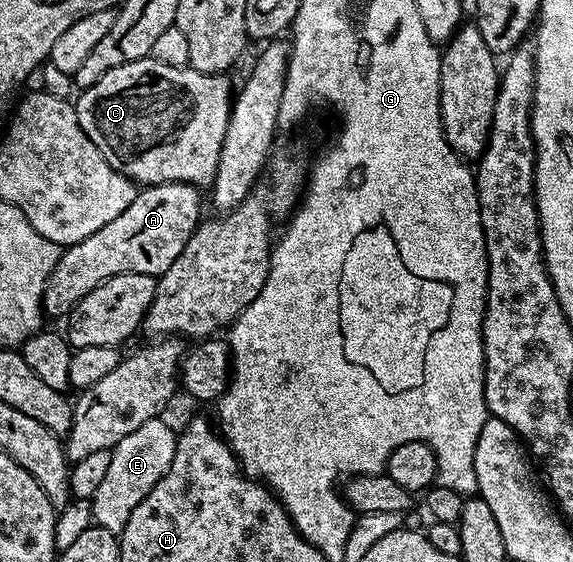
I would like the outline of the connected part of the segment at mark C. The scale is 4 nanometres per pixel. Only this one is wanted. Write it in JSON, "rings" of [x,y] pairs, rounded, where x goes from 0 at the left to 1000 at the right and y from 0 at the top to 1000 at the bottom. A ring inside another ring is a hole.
{"rings":[[[262,103],[241,107],[239,110],[225,110],[218,117],[204,117],[197,125],[190,125],[190,132],[183,132],[183,139],[176,139],[162,153],[147,157],[136,165],[138,178],[133,176],[129,180],[134,217],[141,224],[141,231],[148,231],[155,253],[162,253],[162,260],[169,260],[169,267],[176,267],[183,288],[190,288],[190,295],[197,295],[197,302],[204,302],[213,313],[222,315],[223,320],[234,324],[237,329],[339,327],[349,338],[361,338],[375,326],[379,288],[386,281],[386,260],[393,253],[393,231],[400,224],[400,210],[403,208],[407,155],[403,157],[403,149],[396,141],[394,133],[366,135],[332,117],[325,121],[281,117],[281,110]]]}

